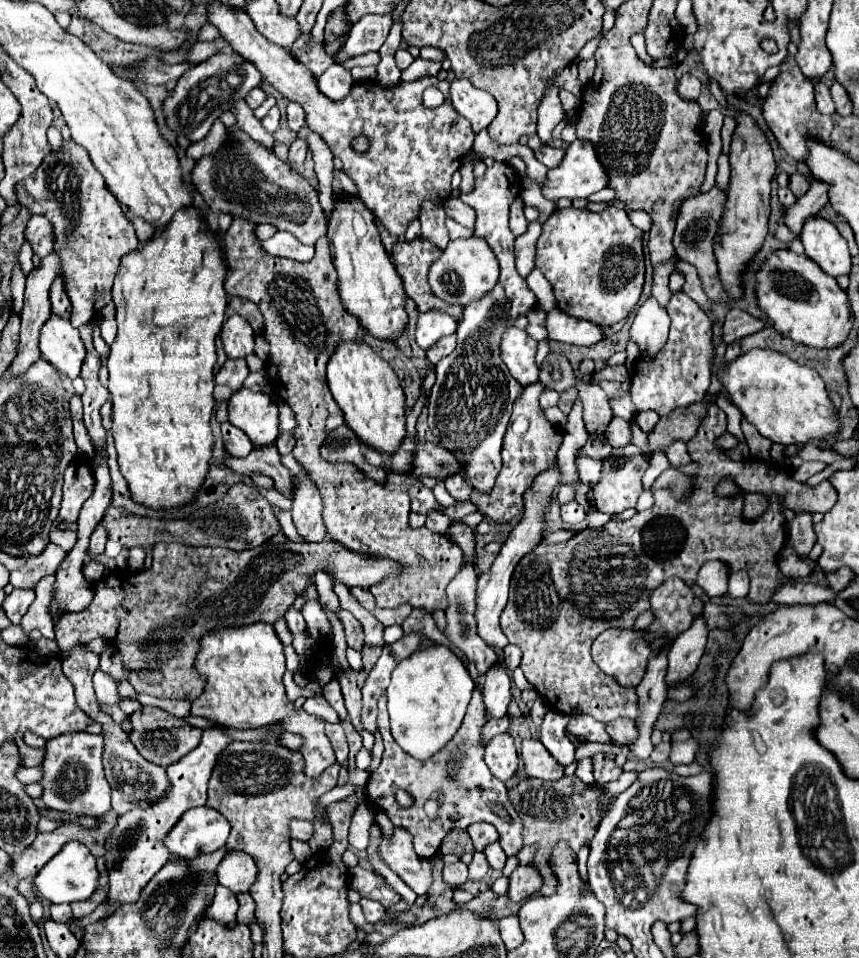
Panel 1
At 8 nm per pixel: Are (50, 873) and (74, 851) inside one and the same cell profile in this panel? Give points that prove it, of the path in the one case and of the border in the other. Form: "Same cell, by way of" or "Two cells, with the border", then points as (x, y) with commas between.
Same cell, by way of (62, 861)

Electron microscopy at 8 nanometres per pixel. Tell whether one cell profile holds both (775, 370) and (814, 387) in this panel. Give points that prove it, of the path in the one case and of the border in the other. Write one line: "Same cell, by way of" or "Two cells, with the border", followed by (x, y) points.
Same cell, by way of (791, 389)

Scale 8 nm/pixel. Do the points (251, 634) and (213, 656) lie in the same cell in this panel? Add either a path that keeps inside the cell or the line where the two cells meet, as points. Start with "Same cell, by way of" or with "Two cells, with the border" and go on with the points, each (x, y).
Same cell, by way of (231, 644)

